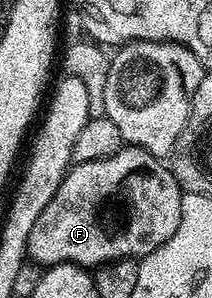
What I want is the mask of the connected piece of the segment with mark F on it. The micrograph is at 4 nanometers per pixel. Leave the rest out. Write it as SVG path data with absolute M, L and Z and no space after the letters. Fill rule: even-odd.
M122 146L101 160L74 163L51 202L47 202L47 210L39 214L39 222L31 226L28 259L38 266L80 264L93 270L109 261L140 258L159 250L179 226L183 195L181 183L173 177L172 167L165 165L164 168L161 164L164 163L147 150L132 146Z

